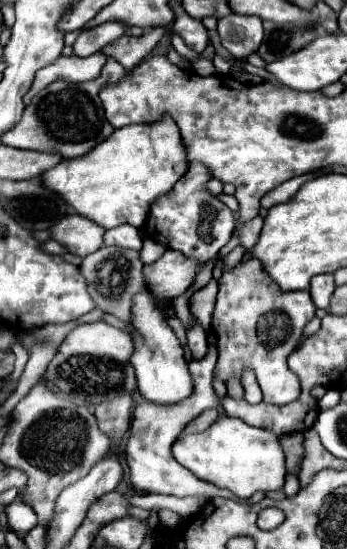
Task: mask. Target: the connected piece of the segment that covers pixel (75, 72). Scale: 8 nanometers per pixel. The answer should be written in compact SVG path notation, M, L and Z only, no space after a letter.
M97 51L95 55L91 57L65 57L61 55L55 63L51 63L49 67L41 69L29 89L29 93L25 95L25 105L29 105L29 101L41 91L45 89L47 85L51 85L53 81L57 79L65 79L65 81L73 81L73 83L83 83L83 81L89 81L89 79L95 79L99 77L103 65L107 61L107 55L103 51Z

